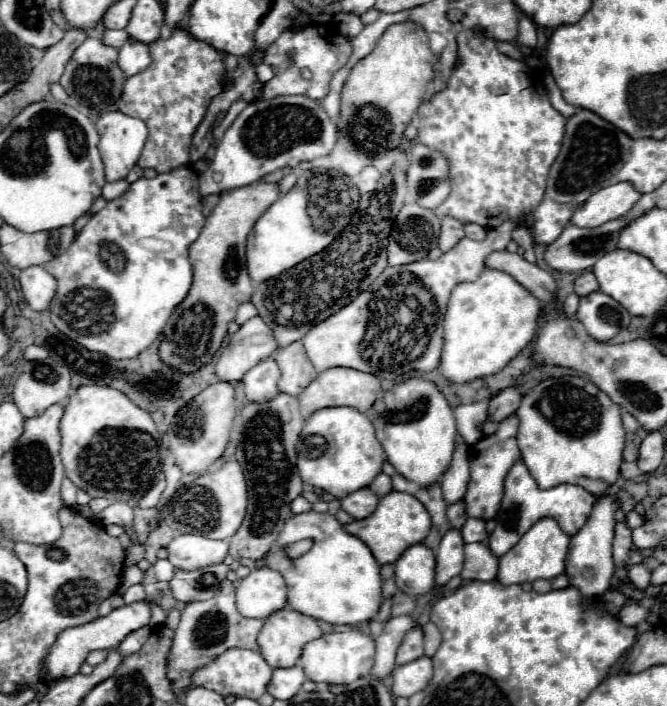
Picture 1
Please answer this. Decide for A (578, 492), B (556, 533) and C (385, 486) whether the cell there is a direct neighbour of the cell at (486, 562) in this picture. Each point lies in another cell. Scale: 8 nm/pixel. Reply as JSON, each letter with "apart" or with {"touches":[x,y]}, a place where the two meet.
{"A":{"touches":[492,551]},"B":{"touches":[497,568]},"C":"apart"}

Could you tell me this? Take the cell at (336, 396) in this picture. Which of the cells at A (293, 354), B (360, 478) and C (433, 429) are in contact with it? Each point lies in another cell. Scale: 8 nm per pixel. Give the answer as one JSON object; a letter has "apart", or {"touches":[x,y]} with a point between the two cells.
{"A":{"touches":[309,383]},"B":{"touches":[337,406]},"C":{"touches":[376,399]}}

